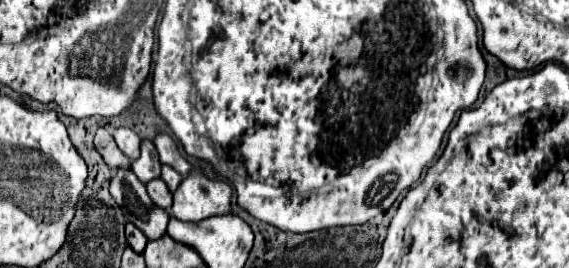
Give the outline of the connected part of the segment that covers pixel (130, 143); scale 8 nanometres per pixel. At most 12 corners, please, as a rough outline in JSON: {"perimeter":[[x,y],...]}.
{"perimeter":[[116,128],[114,140],[130,158],[140,156],[140,138],[130,128]]}

